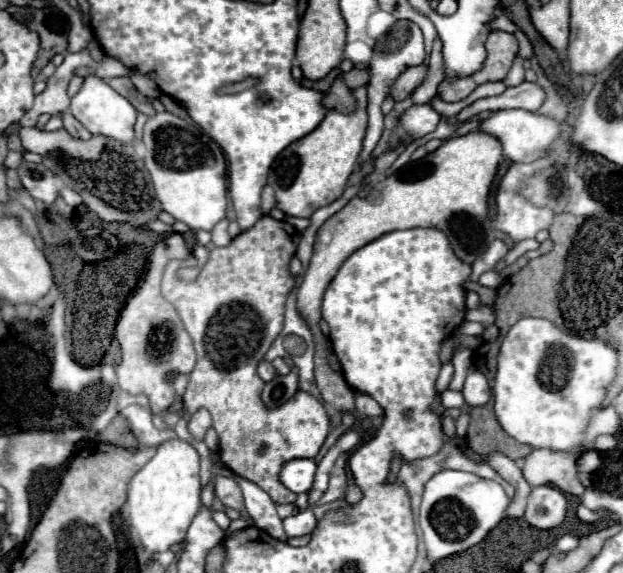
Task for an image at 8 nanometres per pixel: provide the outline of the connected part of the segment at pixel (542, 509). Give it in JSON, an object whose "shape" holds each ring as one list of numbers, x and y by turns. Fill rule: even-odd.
{"shape":[[551,485,533,487,527,499,525,521,537,529,553,529,563,523,567,513,565,495]]}

